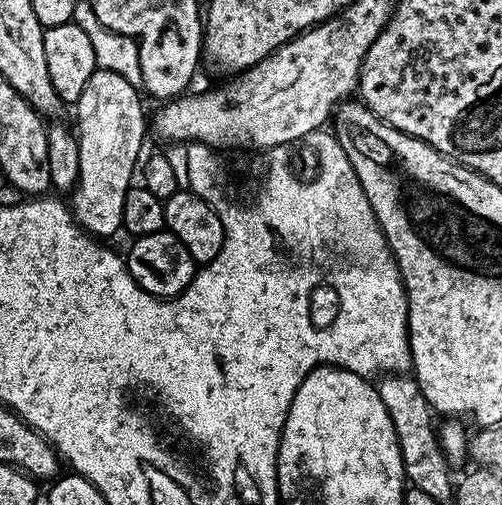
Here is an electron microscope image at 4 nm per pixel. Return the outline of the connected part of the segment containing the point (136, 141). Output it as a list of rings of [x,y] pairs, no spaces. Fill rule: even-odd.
[[[95,69],[94,74],[88,76],[88,84],[84,84],[84,92],[76,103],[80,176],[72,191],[72,217],[87,235],[102,240],[110,240],[106,238],[122,230],[124,196],[135,181],[134,165],[138,157],[139,162],[143,157],[142,141],[146,138],[146,130],[148,134],[148,114],[146,118],[138,94],[139,87],[128,84],[124,76]]]

